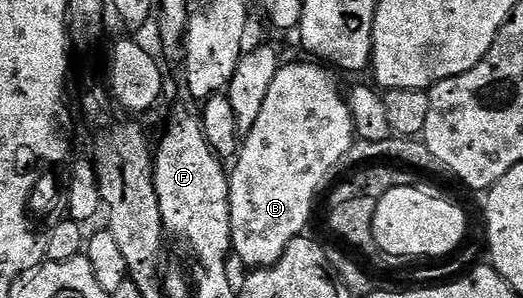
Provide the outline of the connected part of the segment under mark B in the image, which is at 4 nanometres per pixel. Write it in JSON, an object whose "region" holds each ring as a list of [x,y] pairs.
{"region":[[[314,60],[311,61],[295,61],[292,65],[280,64],[277,76],[273,78],[273,83],[269,86],[269,91],[265,95],[265,104],[261,107],[257,123],[253,123],[251,130],[242,138],[241,148],[233,161],[235,166],[230,166],[229,169],[231,178],[231,194],[229,195],[229,203],[231,204],[231,248],[234,256],[236,258],[239,256],[247,264],[247,267],[266,267],[277,263],[277,259],[281,259],[281,255],[285,255],[285,247],[289,247],[289,243],[293,243],[295,237],[304,236],[306,229],[303,228],[311,221],[311,208],[315,205],[315,196],[318,195],[323,180],[334,171],[335,164],[350,151],[351,144],[356,144],[357,141],[355,119],[349,109],[344,90],[342,88],[339,90],[339,81],[334,77],[336,74],[330,68],[324,67]]]}

